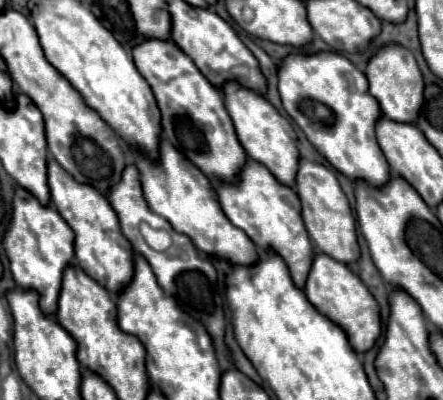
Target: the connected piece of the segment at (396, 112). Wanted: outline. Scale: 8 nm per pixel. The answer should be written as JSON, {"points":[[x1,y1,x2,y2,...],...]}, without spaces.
{"points":[[399,45,383,47,375,57,371,57,367,65,367,79,369,79,369,93,379,101,383,117,397,121,397,123,415,123,423,105,423,75,417,67,413,53]]}

